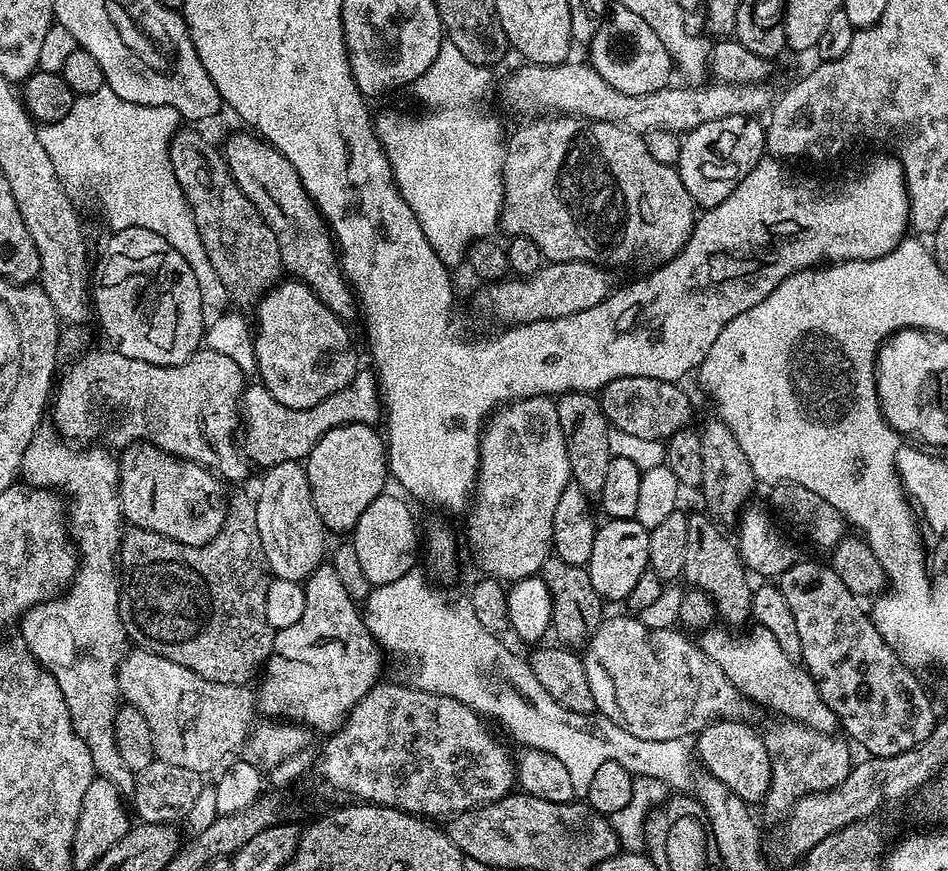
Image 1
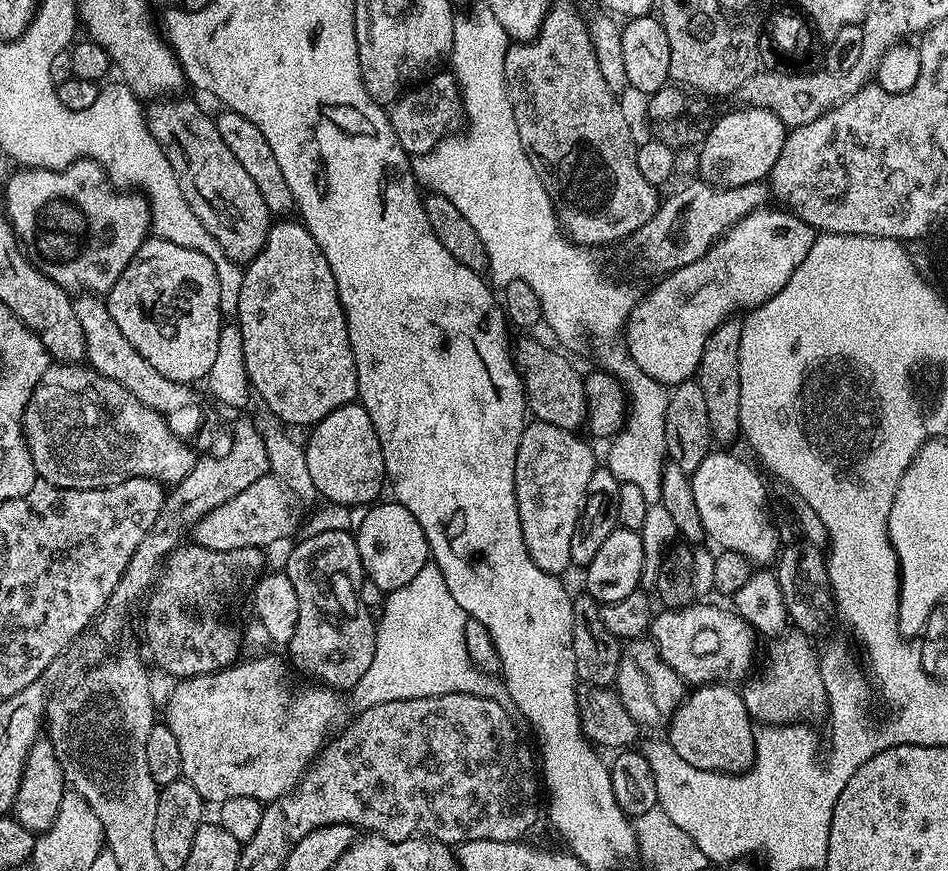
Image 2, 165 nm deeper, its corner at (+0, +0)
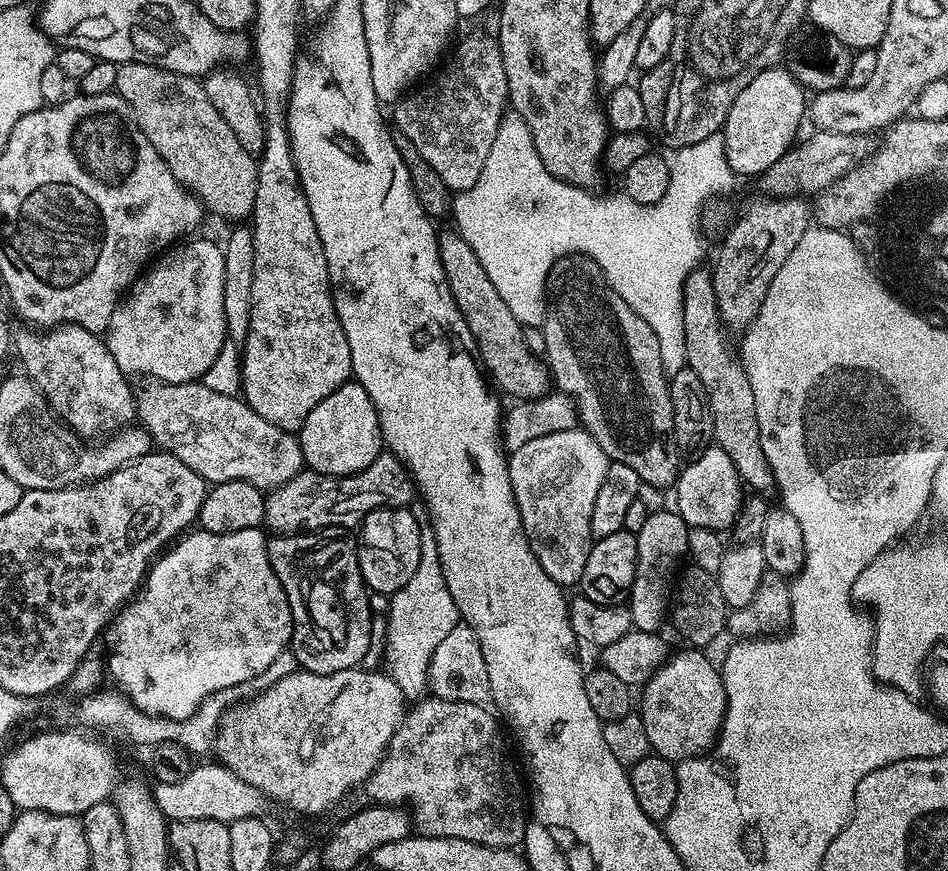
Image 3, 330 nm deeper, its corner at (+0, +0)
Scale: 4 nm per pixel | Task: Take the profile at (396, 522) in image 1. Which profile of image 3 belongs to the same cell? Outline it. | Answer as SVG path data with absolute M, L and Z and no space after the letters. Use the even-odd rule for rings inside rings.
M407 507L375 508L366 514L358 525L360 540L356 544L356 557L365 585L373 592L391 597L393 592L402 590L414 574L420 557L421 521Z

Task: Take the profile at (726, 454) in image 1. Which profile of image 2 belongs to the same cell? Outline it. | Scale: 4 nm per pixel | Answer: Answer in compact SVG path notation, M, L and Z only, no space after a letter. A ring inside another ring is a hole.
M739 319L723 320L706 338L706 346L702 350L700 365L696 367L695 379L702 386L702 398L706 398L706 414L708 428L712 431L713 441L720 446L728 446L740 431L740 363L738 350L742 342L742 323Z

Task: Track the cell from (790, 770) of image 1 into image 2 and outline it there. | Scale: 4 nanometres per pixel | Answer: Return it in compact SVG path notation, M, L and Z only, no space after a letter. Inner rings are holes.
M789 630L782 636L769 639L767 644L768 649L765 652L763 649L762 652L762 663L755 669L754 674L749 675L742 684L744 705L753 721L761 722L763 725L823 721L828 715L828 695L826 694L826 686L822 682L821 653L816 652L815 646L812 645L815 644L813 637L806 632Z

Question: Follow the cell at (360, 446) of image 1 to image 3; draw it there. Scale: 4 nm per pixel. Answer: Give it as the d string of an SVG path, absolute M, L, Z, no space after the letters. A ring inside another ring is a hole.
M349 382L338 386L332 394L322 398L306 418L298 433L305 465L311 471L327 476L349 476L366 470L382 451L380 423L370 402L370 394L361 384Z

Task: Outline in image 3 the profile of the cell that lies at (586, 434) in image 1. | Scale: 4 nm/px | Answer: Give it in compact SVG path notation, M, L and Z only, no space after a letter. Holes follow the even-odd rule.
M455 230L449 232L440 232L436 237L438 258L442 264L442 270L446 276L446 282L450 286L450 294L466 320L466 326L470 328L470 334L474 336L478 359L482 365L483 371L490 377L491 383L501 388L508 396L516 396L517 401L536 400L539 396L544 396L550 391L550 373L548 365L537 353L531 352L524 341L524 325L510 314L510 306L502 302L502 297L498 290L494 290L494 282L486 278L486 270L482 270L482 262L478 262L478 254L470 250L466 238L462 238L460 233Z

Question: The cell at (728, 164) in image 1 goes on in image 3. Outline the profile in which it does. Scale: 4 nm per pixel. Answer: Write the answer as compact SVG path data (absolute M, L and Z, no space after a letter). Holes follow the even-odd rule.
M777 66L762 70L758 78L754 78L754 82L750 82L750 86L746 86L746 90L738 94L738 98L734 98L734 106L730 106L728 111L728 117L722 129L726 162L737 177L763 177L764 172L770 170L770 166L774 166L774 162L778 162L778 158L785 156L789 148L797 143L796 131L799 130L800 123L805 123L805 120L806 89L803 85L791 75L787 67Z

